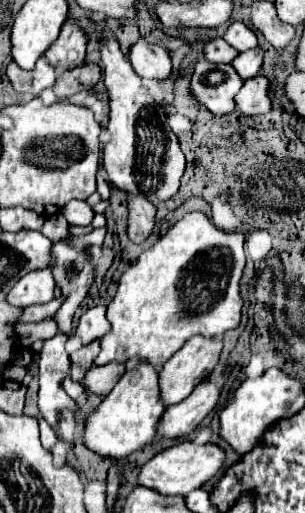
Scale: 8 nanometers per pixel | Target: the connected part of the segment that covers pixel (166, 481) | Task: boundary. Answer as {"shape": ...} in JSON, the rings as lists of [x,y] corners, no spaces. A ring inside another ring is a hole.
{"shape":[[[181,440],[179,444],[161,450],[159,454],[155,454],[143,468],[139,474],[139,484],[153,488],[161,494],[179,494],[185,496],[197,488],[201,488],[207,480],[211,480],[223,466],[225,462],[225,450],[217,444],[195,444],[189,440]]]}

